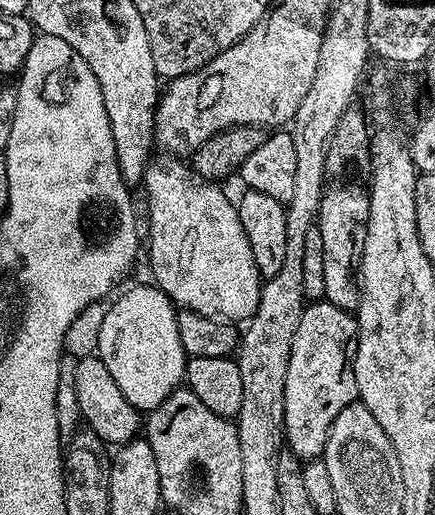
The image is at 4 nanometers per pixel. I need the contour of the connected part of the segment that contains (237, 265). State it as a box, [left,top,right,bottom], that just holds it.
[144,154,263,325]

